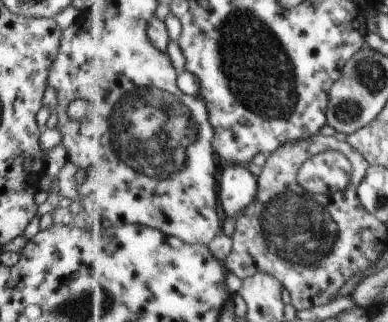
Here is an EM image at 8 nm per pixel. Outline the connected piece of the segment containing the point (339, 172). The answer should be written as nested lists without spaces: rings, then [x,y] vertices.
[[[326,151],[301,168],[300,184],[314,194],[345,191],[352,182],[352,161],[342,151]]]

